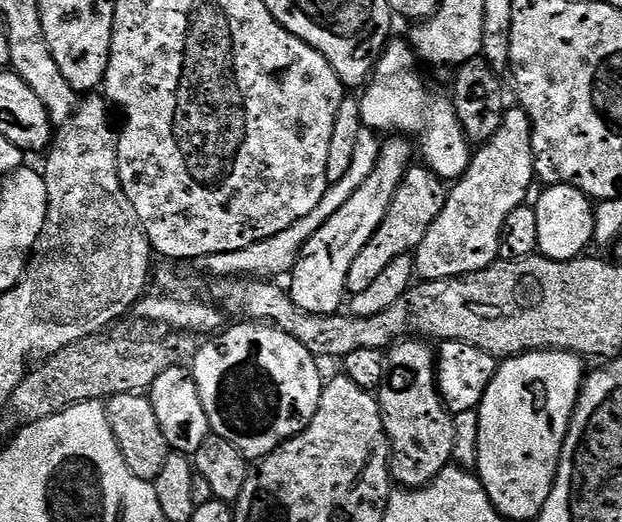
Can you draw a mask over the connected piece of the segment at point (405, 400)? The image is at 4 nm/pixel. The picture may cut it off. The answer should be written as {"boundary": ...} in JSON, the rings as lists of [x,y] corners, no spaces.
{"boundary":[[[406,337],[393,344],[388,352],[389,373],[379,392],[381,416],[389,438],[391,456],[391,479],[405,489],[425,487],[440,475],[444,467],[453,463],[455,445],[454,416],[445,408],[445,400],[437,387],[437,356],[430,344],[420,337]]]}

